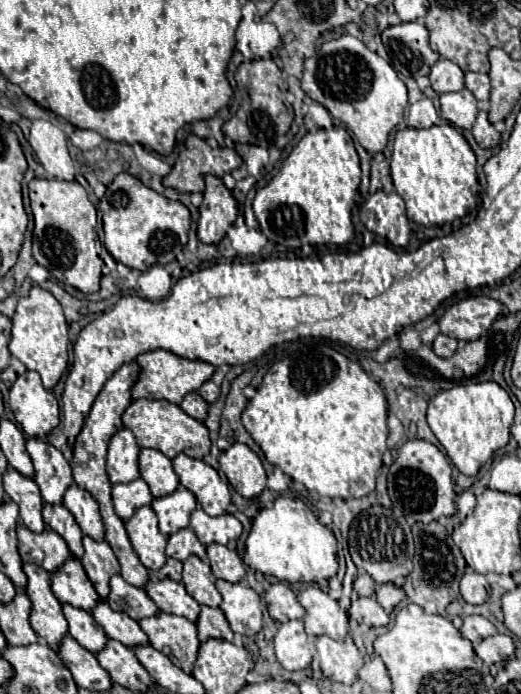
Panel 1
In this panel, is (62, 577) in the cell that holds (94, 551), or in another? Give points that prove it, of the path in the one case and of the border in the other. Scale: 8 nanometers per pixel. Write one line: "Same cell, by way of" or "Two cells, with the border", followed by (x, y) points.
Two cells, with the border (80, 559), (89, 580), (93, 583), (100, 598)

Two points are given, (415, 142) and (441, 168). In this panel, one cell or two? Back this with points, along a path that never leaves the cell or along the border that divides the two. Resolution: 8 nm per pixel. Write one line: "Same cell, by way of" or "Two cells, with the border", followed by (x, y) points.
Same cell, by way of (431, 163)

